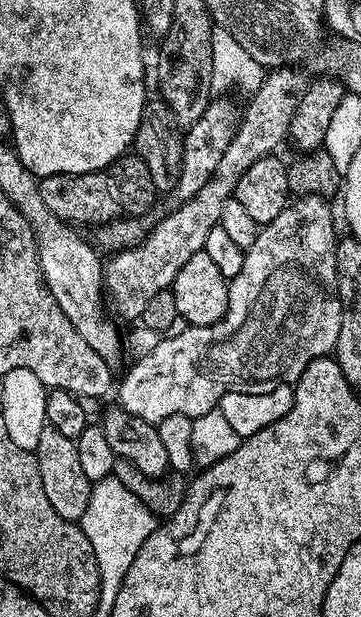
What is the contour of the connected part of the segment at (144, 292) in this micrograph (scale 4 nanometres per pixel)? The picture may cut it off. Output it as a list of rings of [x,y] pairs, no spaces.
[[[269,69],[265,73],[262,85],[251,91],[249,98],[252,99],[249,100],[248,107],[245,110],[243,108],[239,115],[236,135],[230,140],[222,160],[218,160],[217,166],[214,167],[214,176],[210,176],[210,180],[206,180],[206,184],[202,184],[202,188],[198,192],[194,192],[194,196],[190,196],[190,200],[180,202],[177,210],[170,211],[153,230],[151,227],[135,246],[130,246],[127,250],[115,251],[109,257],[112,259],[104,262],[104,289],[111,309],[113,306],[124,318],[143,319],[146,304],[150,304],[150,300],[153,296],[158,296],[158,292],[169,289],[173,280],[178,276],[178,272],[182,272],[182,264],[186,264],[186,260],[190,260],[190,256],[194,256],[199,250],[204,249],[210,228],[220,224],[222,207],[226,204],[226,200],[230,200],[235,195],[238,180],[242,180],[246,168],[250,168],[250,164],[254,164],[254,160],[275,155],[279,151],[276,149],[282,144],[285,145],[290,120],[294,120],[294,112],[300,103],[300,96],[306,89],[306,78],[303,78],[296,70],[299,69]]]

